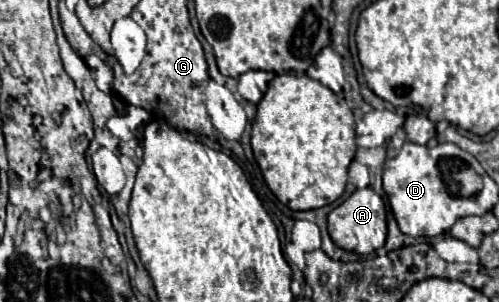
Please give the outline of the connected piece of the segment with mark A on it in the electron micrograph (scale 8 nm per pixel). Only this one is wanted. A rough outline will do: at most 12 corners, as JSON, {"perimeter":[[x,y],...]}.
{"perimeter":[[356,190],[328,214],[336,246],[370,254],[386,242],[384,200]]}

